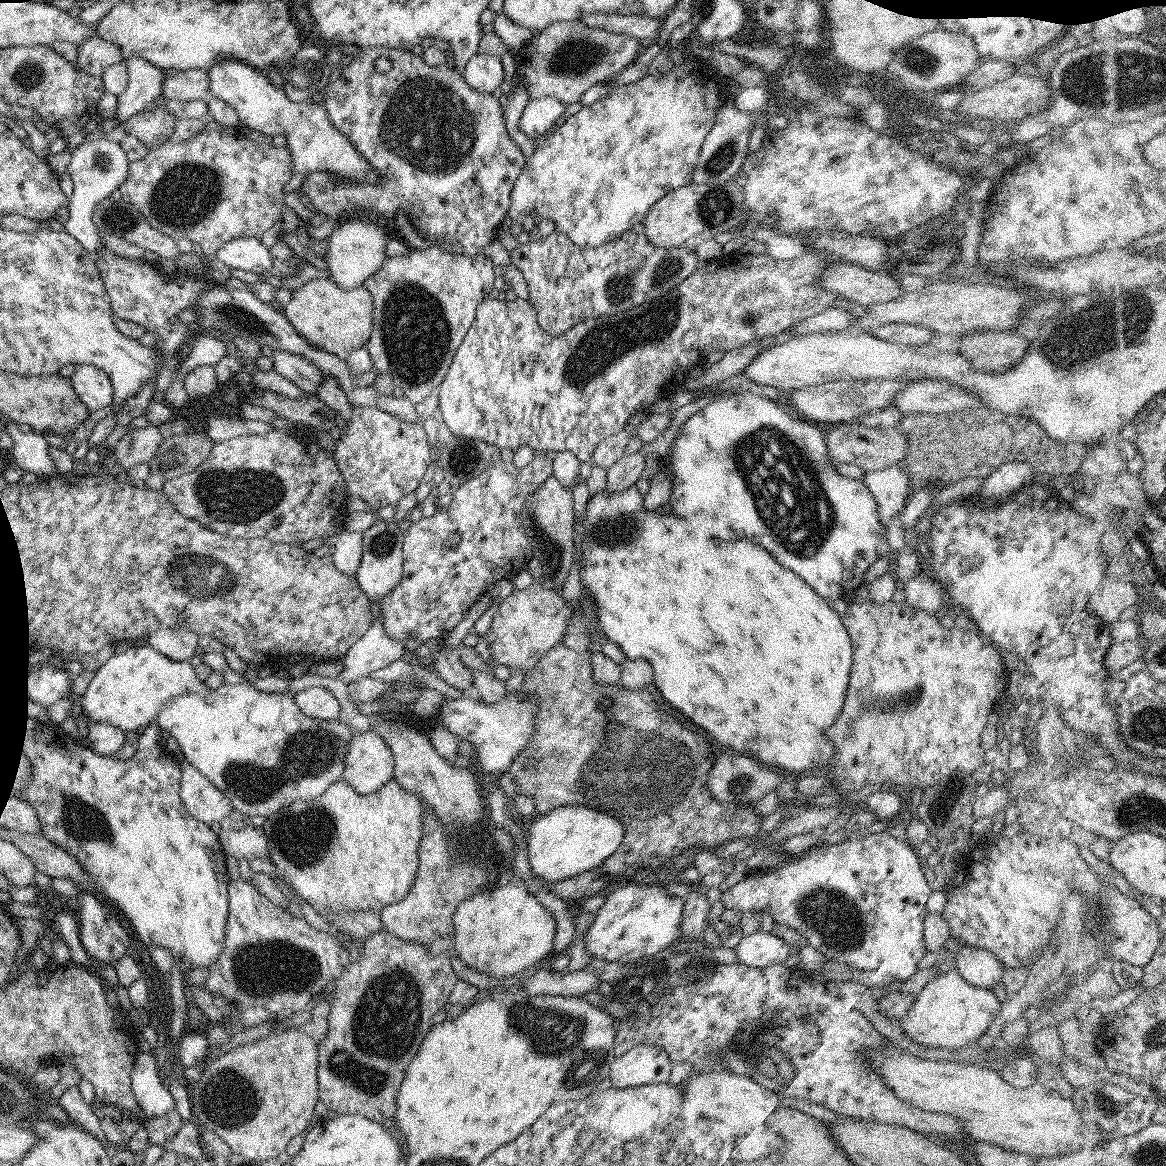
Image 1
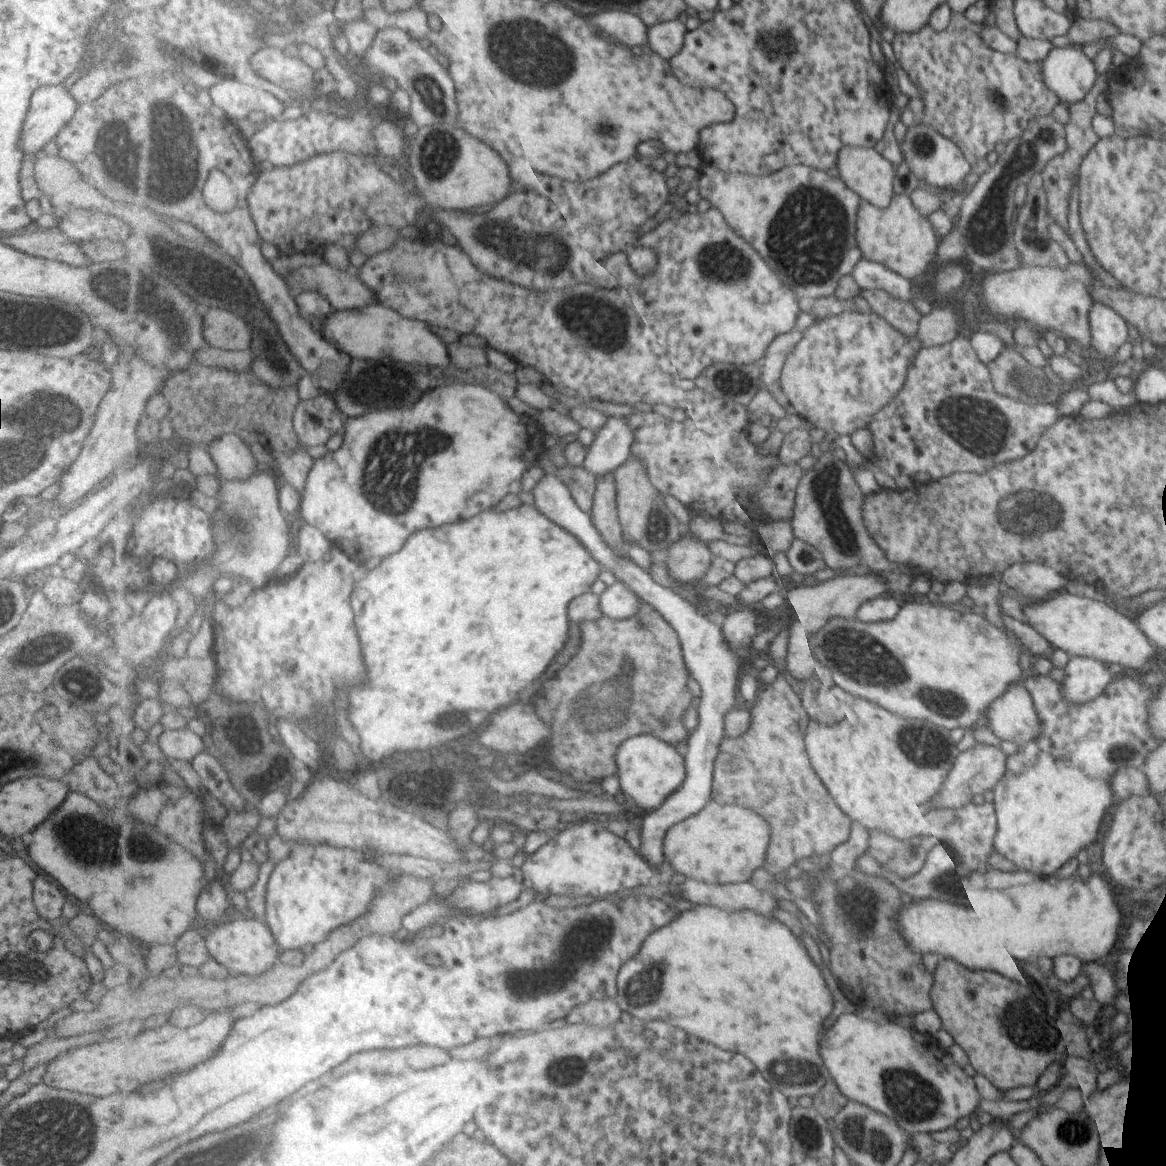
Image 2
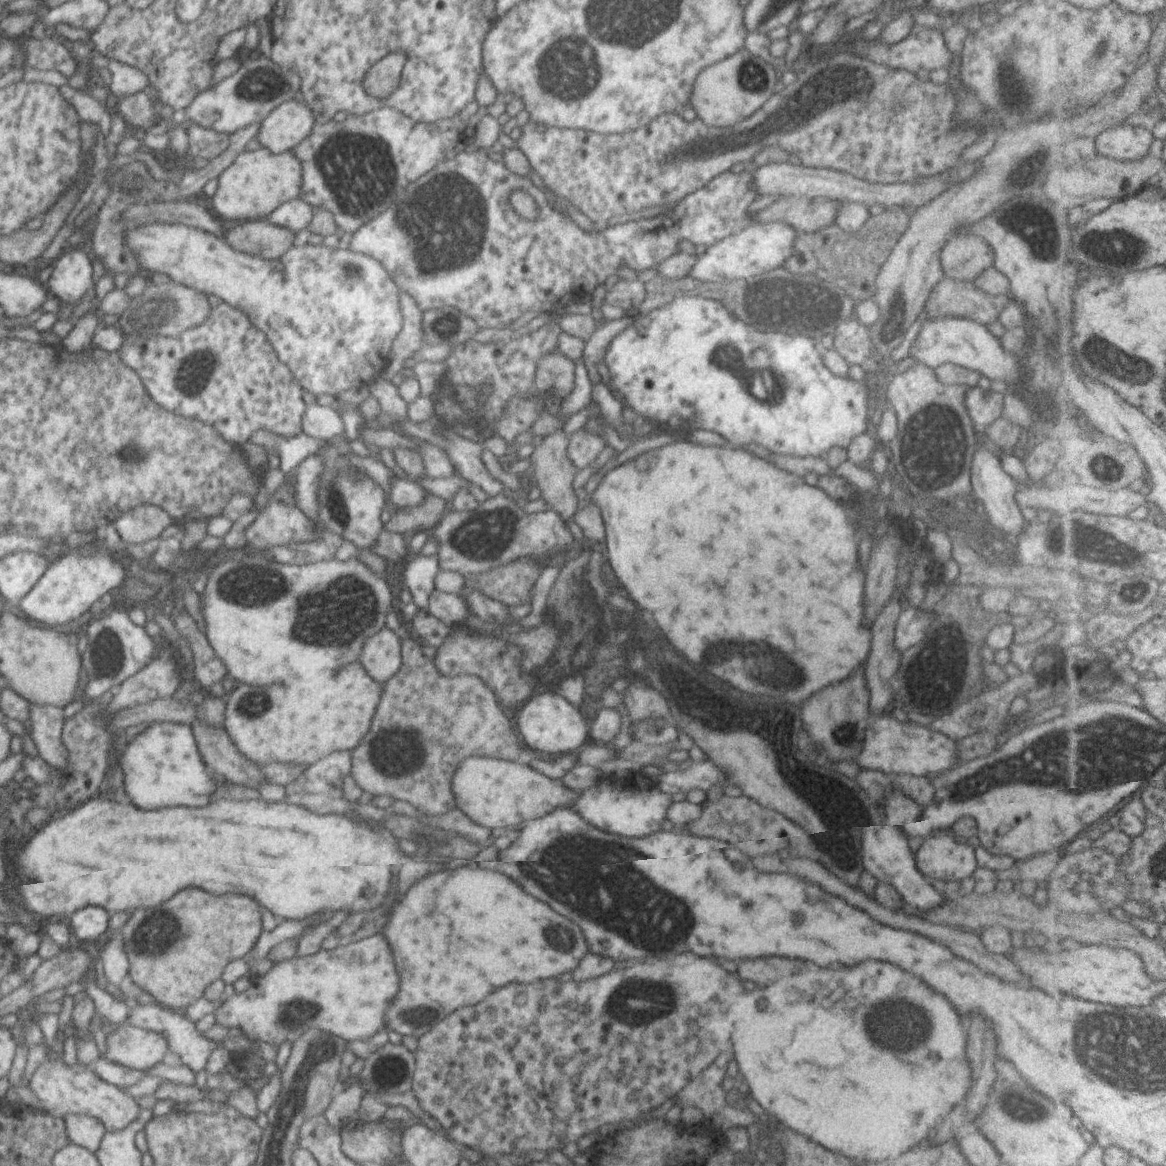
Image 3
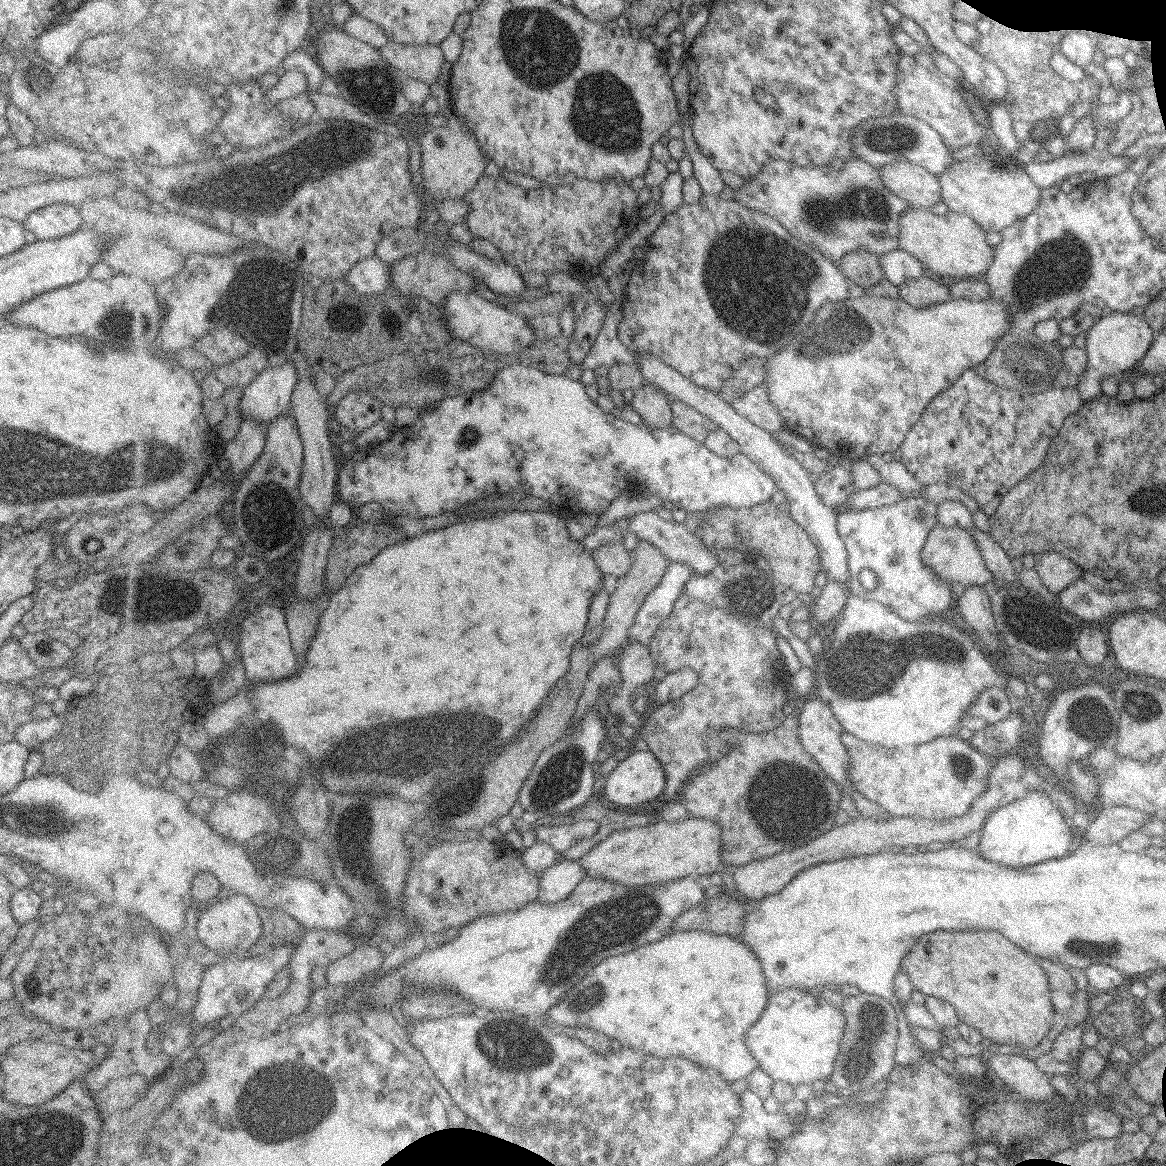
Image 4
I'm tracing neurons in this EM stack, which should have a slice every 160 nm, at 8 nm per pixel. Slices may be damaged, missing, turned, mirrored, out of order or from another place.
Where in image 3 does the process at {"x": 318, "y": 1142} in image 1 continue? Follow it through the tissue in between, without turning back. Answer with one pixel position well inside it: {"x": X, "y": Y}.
{"x": 344, "y": 991}

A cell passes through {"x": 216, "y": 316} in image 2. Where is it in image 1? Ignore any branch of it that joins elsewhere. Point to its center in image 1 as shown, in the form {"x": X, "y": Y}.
{"x": 992, "y": 350}

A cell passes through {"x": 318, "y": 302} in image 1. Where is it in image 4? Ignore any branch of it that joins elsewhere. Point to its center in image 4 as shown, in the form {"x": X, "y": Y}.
{"x": 952, "y": 245}

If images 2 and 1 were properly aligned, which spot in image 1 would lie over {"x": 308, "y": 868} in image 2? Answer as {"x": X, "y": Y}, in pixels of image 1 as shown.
{"x": 906, "y": 908}

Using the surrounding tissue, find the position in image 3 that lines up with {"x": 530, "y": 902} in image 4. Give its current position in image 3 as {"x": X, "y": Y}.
{"x": 667, "y": 845}

